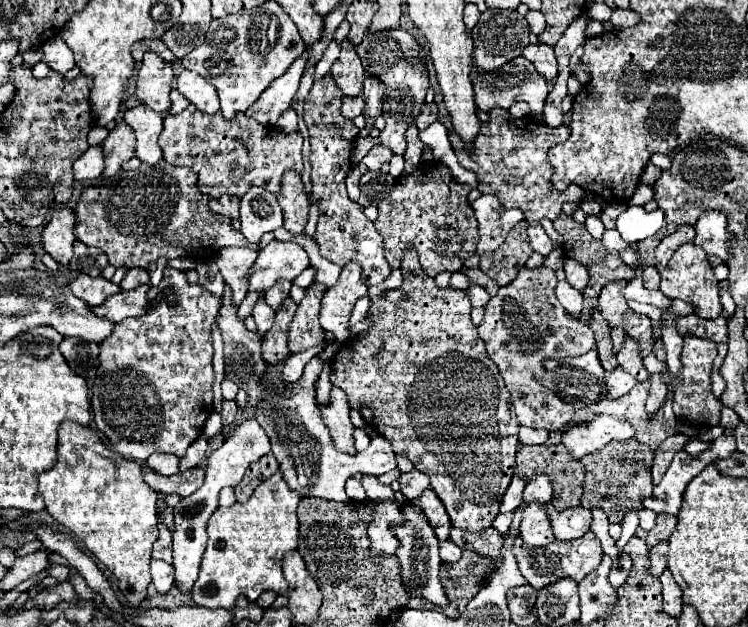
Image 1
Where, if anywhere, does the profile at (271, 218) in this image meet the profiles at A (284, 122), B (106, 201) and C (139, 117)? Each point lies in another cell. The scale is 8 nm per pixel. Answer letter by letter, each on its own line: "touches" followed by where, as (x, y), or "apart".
A: apart
B: touches (244, 236)
C: apart

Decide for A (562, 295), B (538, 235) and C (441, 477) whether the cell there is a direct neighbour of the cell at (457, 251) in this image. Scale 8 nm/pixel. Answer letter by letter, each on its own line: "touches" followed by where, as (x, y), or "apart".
A: apart
B: apart
C: touches (418, 259)

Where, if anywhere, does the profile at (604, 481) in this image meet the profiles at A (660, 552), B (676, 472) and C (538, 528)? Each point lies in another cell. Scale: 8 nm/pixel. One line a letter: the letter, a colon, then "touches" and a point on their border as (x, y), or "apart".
A: apart
B: touches (648, 496)
C: apart

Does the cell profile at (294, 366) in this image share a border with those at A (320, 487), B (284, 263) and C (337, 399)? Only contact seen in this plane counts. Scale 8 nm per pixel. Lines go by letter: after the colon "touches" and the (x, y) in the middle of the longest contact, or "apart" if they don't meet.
A: touches (301, 373)
B: apart
C: apart

